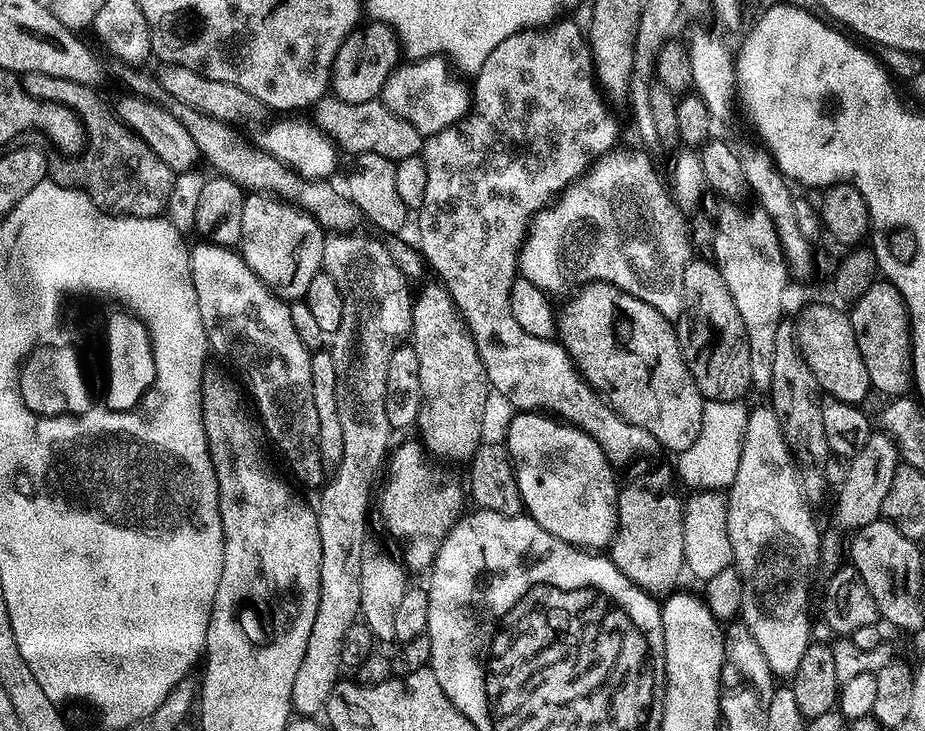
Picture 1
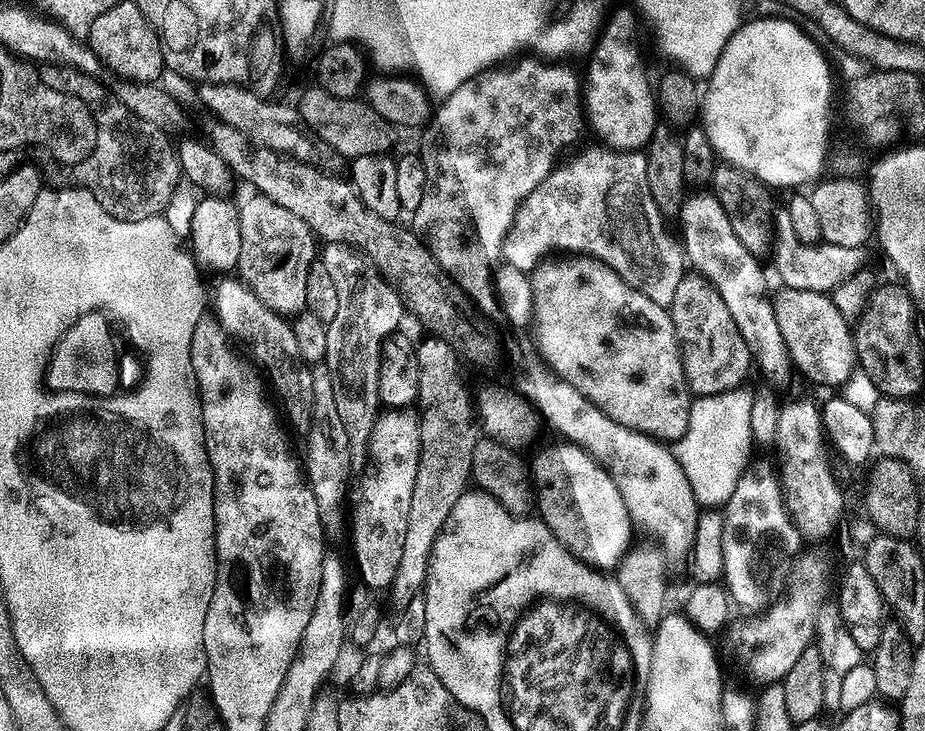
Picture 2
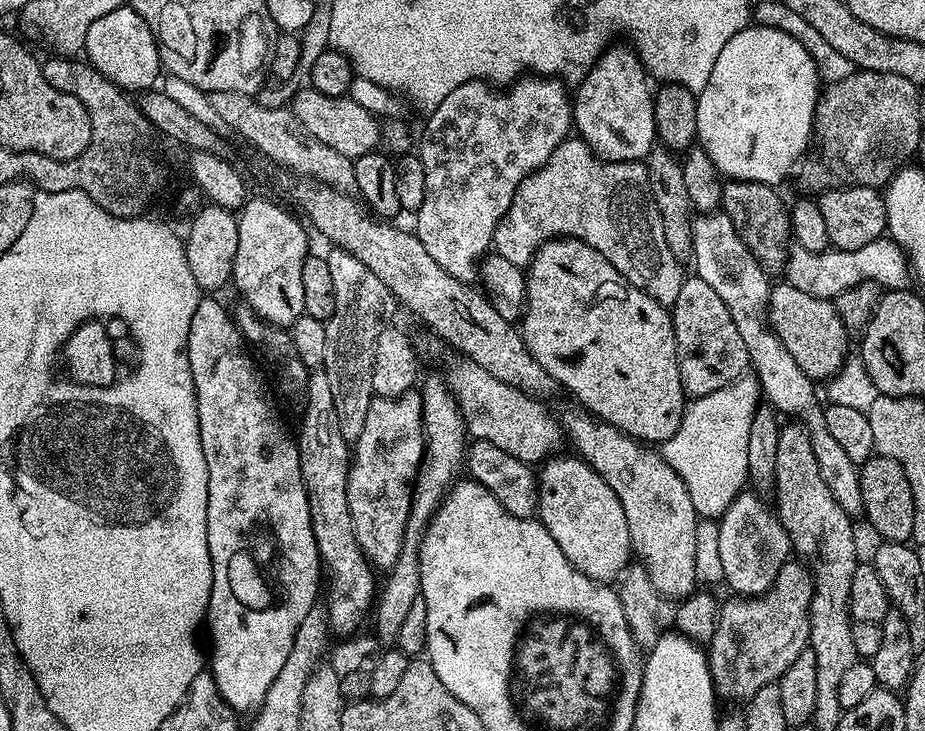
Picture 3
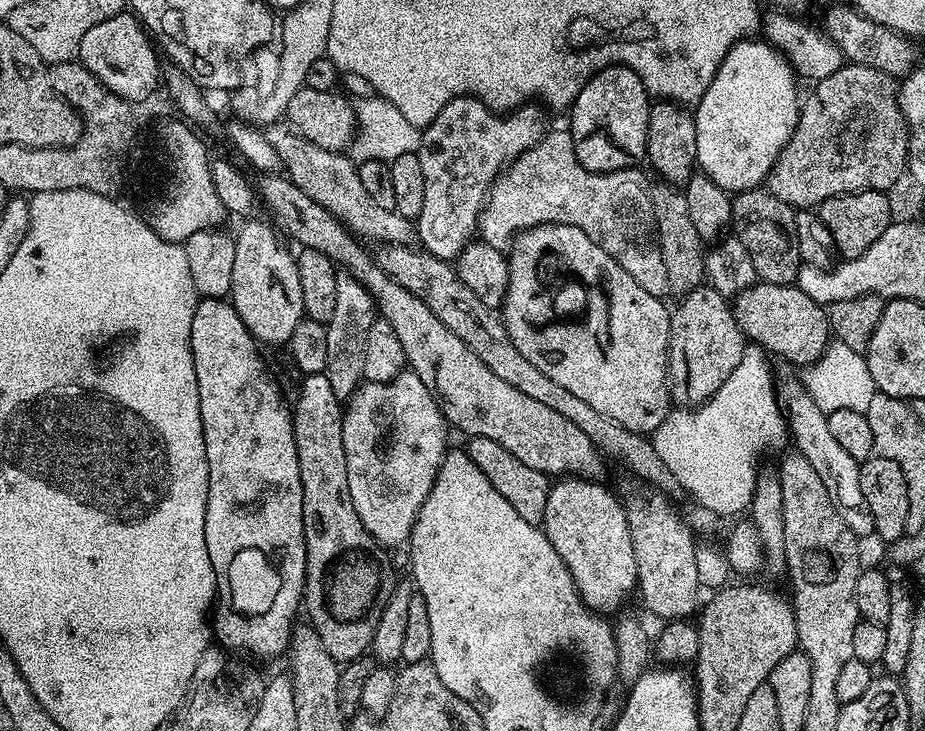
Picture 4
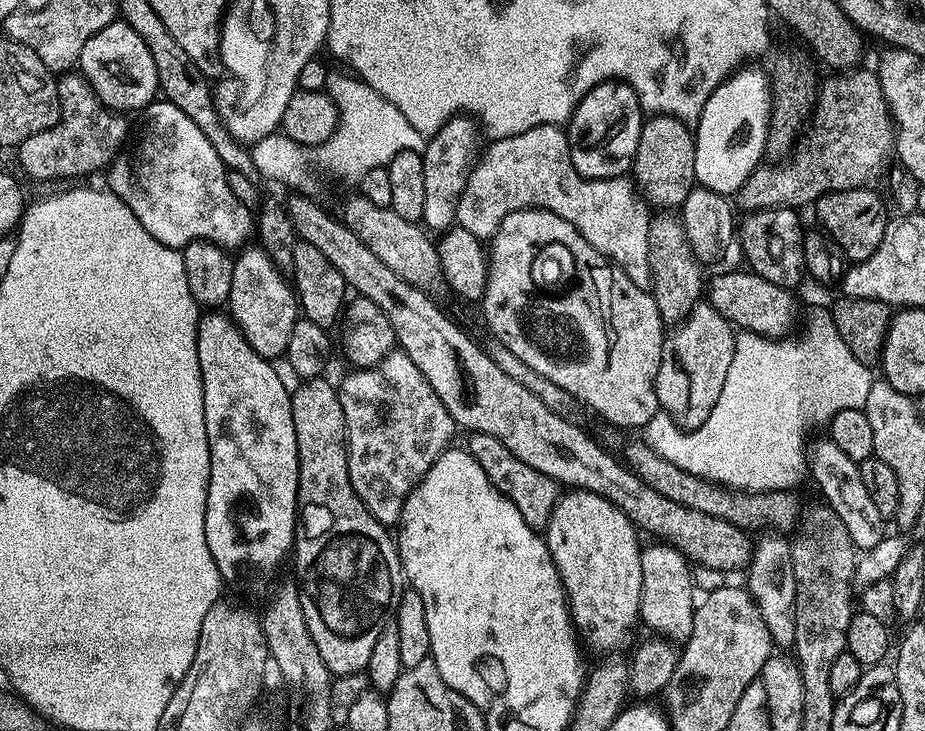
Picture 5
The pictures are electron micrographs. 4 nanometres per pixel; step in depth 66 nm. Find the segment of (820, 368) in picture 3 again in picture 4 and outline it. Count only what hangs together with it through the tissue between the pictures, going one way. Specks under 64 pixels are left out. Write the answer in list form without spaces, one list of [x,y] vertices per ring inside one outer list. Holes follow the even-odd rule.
[[[755,282],[735,295],[734,311],[740,331],[749,341],[773,357],[781,356],[789,365],[814,363],[830,343],[829,319],[825,305],[802,294],[802,290],[795,284]]]

